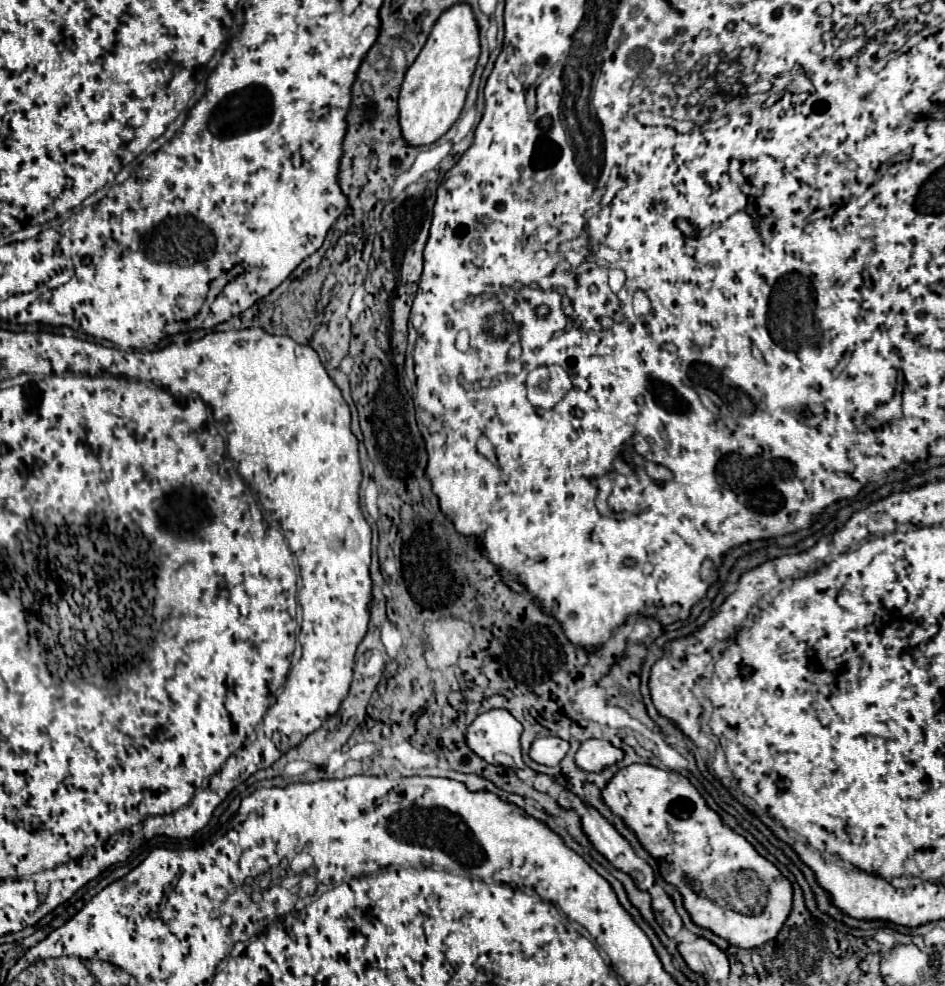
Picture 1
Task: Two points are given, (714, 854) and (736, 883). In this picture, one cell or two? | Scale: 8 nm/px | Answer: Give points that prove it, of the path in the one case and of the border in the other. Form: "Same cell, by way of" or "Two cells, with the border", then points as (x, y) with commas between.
Same cell, by way of (724, 870)

